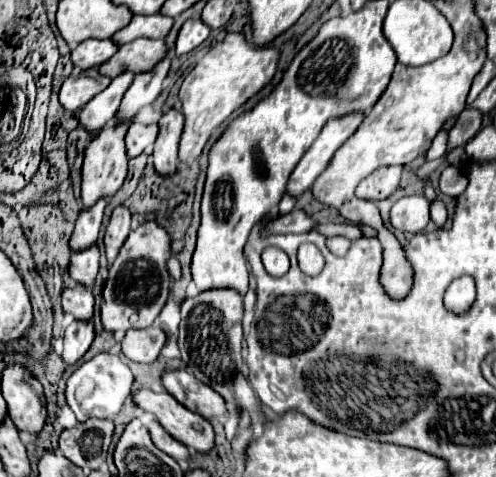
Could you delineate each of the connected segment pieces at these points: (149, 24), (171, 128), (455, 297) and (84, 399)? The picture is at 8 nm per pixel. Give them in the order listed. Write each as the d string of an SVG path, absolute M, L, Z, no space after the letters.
M155 13L155 15L135 15L133 21L117 31L113 35L113 41L117 45L121 43L129 43L133 39L139 39L139 37L147 37L147 39L165 39L169 35L173 27L173 17L165 17L161 13Z
M169 109L159 119L159 137L155 141L155 169L161 175L173 173L177 169L177 145L183 131L183 113L177 109Z
M468 275L453 280L443 297L445 307L455 315L465 315L465 311L471 309L473 301L475 301L475 283Z
M99 353L91 361L83 363L69 379L67 379L67 405L75 413L79 423L85 423L89 419L109 419L113 421L115 415L121 411L125 399L131 393L133 385L133 375L131 369L127 367L125 359L121 353L111 355L111 353Z

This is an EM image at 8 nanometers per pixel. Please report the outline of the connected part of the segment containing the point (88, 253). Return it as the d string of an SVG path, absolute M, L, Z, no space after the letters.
M91 245L85 251L77 251L77 253L71 255L69 273L77 283L91 287L93 281L95 281L97 269L99 269L99 249L97 249L97 245Z

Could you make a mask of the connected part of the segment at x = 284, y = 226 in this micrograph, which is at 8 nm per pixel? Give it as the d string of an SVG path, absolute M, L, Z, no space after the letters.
M293 209L287 215L281 215L279 219L271 221L265 233L307 233L317 225L303 209Z

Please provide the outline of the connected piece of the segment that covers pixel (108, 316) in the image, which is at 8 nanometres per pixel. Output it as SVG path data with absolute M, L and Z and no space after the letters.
M143 223L131 231L103 287L101 323L107 331L147 329L153 325L169 295L169 273L165 267L169 255L169 235L157 223Z

